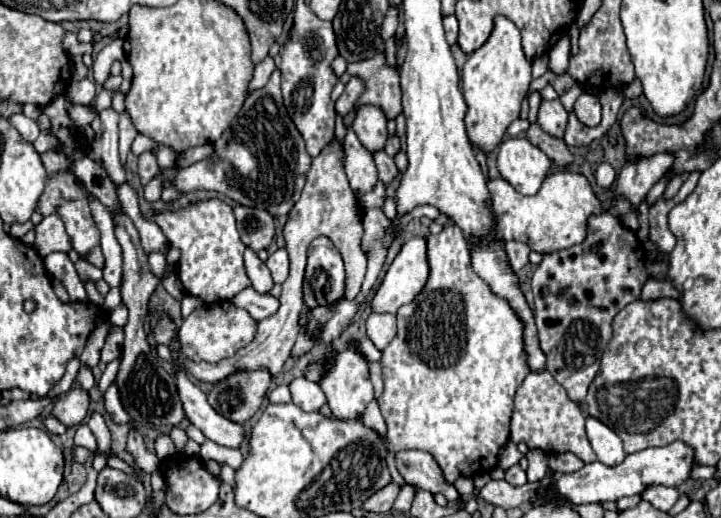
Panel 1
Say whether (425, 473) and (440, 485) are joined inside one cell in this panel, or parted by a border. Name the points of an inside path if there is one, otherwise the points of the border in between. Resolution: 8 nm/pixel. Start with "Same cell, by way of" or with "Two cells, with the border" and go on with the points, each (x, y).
Same cell, by way of (435, 476)

